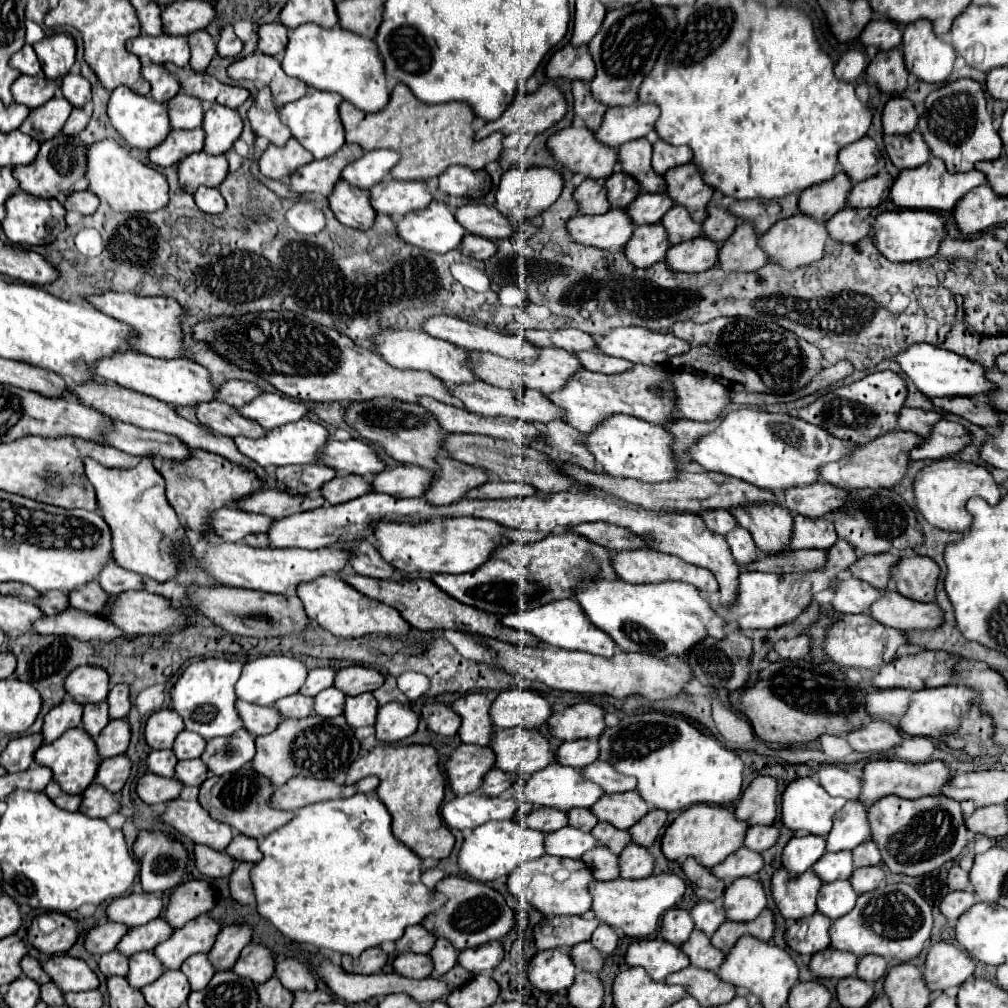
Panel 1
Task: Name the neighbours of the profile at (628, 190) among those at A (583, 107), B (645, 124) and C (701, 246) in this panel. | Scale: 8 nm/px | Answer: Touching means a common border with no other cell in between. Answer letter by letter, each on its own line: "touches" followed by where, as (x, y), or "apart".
A: apart
B: apart
C: apart

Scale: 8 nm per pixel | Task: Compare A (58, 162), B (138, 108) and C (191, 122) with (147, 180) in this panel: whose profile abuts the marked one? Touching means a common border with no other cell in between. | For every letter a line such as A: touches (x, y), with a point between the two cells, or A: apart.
A: touches (86, 167)
B: touches (127, 145)
C: apart

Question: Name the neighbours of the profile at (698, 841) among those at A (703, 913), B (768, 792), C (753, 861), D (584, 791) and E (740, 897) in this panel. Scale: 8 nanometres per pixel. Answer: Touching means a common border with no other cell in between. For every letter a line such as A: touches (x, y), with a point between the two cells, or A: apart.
A: apart
B: touches (739, 818)
C: touches (727, 856)
D: apart
E: apart

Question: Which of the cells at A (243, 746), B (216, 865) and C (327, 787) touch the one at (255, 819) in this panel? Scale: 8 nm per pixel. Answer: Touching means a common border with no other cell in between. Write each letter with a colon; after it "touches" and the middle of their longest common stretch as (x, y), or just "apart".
A: touches (231, 772)
B: apart
C: touches (275, 806)

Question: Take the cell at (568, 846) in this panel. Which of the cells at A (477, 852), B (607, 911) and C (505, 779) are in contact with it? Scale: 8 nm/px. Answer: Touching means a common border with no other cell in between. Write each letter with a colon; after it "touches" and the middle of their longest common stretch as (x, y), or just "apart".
A: touches (544, 845)
B: apart
C: apart

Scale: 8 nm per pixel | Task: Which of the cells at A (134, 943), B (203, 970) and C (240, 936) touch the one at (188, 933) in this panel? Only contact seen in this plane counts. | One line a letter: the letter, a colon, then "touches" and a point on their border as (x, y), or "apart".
A: touches (164, 941)
B: touches (191, 956)
C: touches (215, 939)

